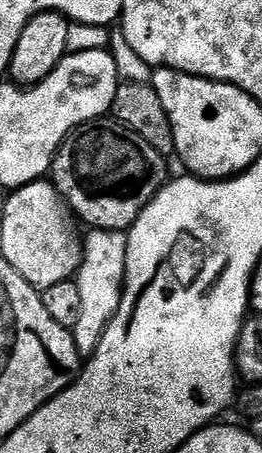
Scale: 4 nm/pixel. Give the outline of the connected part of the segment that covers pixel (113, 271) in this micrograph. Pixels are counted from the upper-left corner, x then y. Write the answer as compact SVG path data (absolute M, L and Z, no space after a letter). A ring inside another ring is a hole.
M90 228L88 232L83 237L81 266L75 278L81 292L81 313L71 330L76 352L82 355L92 355L99 347L99 339L103 339L103 331L107 331L125 289L125 258L119 255L118 230Z

